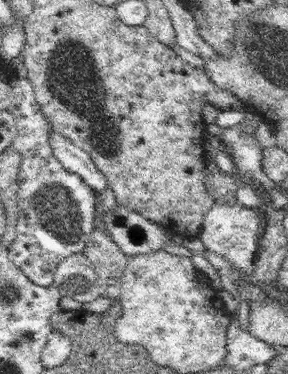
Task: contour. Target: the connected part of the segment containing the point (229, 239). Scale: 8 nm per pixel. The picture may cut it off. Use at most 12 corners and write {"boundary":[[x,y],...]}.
{"boundary":[[216,200],[200,227],[205,250],[254,275],[261,211]]}

